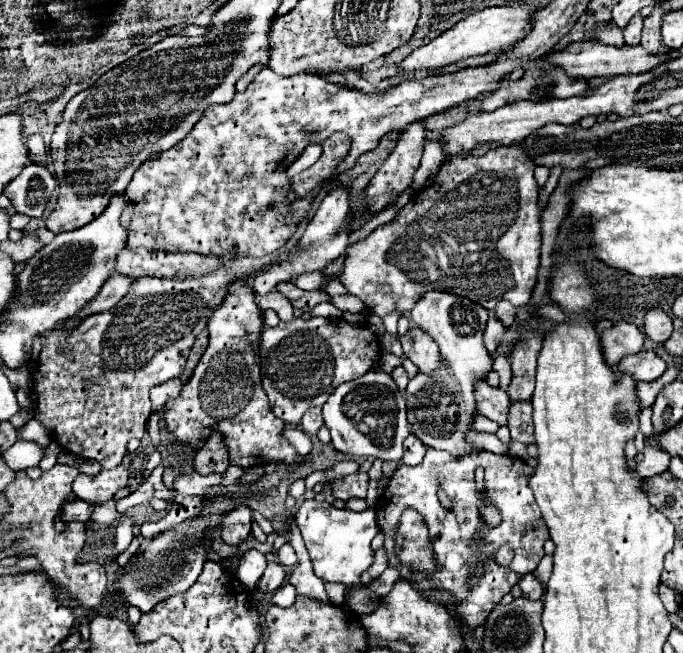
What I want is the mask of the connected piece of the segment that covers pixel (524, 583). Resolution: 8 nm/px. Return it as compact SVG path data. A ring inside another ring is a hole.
M528 573L528 575L524 575L522 579L520 579L520 589L522 589L522 593L524 593L524 597L526 599L532 599L532 601L538 601L538 599L542 599L542 595L544 595L544 589L542 589L542 583L532 575L532 573Z

